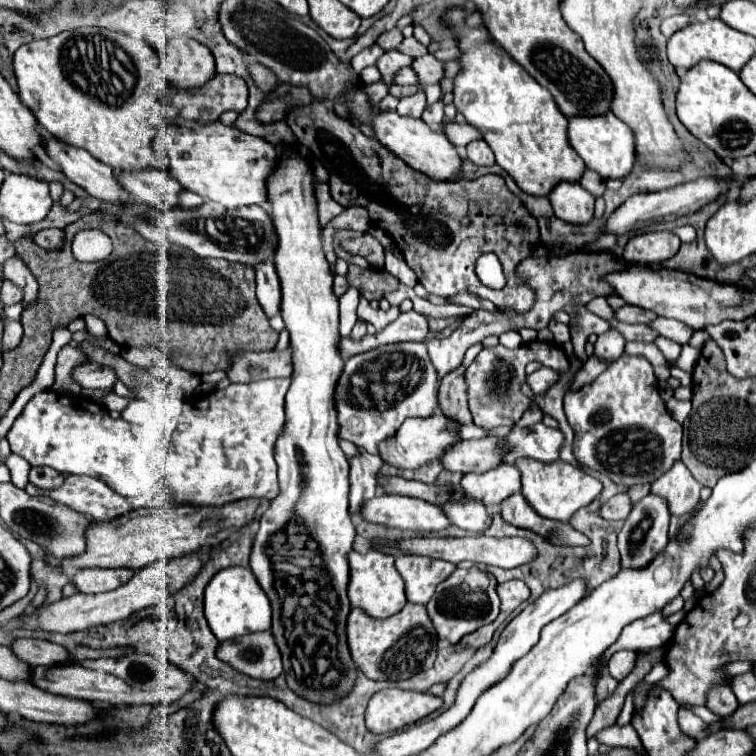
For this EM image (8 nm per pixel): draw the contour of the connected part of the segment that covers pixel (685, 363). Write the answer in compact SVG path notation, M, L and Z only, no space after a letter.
M685 344L685 346L683 346L683 352L681 352L681 358L679 358L675 364L677 364L681 370L691 372L693 366L695 366L695 362L697 362L697 358L699 358L699 350L695 350L695 348L691 348L689 344Z

